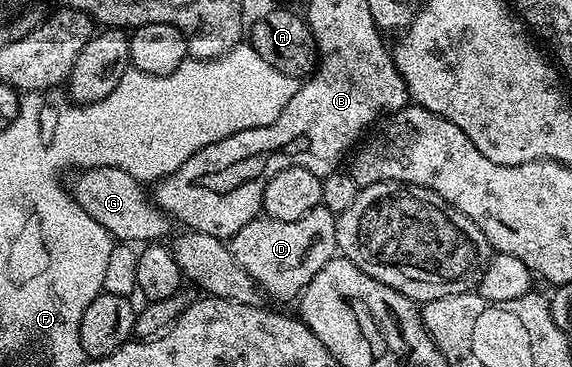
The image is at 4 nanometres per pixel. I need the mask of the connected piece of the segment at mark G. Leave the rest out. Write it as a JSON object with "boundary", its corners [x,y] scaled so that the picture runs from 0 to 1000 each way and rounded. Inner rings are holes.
{"boundary":[[[159,455],[140,463],[129,482],[135,485],[124,501],[124,523],[131,553],[138,553],[138,564],[145,564],[145,575],[206,659],[274,662],[288,651],[281,646],[297,643],[297,594],[266,548],[252,515],[255,507],[222,477],[222,466],[208,466],[208,455]]]}

